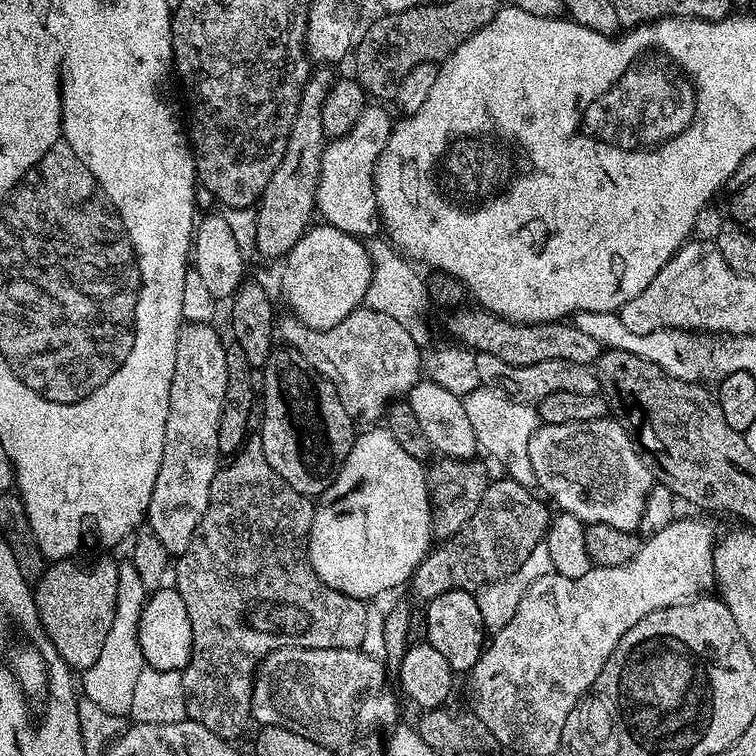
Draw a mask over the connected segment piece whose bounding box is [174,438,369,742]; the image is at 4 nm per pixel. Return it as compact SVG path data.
M259 438L249 439L235 456L216 469L206 514L198 522L190 546L175 561L174 587L182 602L186 602L192 631L192 657L182 669L186 716L229 742L235 741L244 719L249 719L252 682L260 661L282 647L291 624L290 644L294 648L360 648L362 638L366 638L369 605L326 586L308 560L313 511L313 501L294 490L266 462Z

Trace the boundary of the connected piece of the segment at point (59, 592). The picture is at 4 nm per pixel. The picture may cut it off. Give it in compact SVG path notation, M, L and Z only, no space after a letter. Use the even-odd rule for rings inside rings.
M69 558L57 560L51 566L45 567L40 579L35 581L34 595L42 626L54 642L58 654L68 663L69 668L83 670L98 662L98 654L102 654L106 634L110 634L110 626L114 623L120 564L112 560L92 560L89 564L75 564L76 562L75 559Z

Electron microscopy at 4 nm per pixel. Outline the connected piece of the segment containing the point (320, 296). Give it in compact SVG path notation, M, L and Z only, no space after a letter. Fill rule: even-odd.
M323 222L309 227L303 238L288 251L283 264L280 288L284 291L285 302L288 303L287 311L308 328L338 326L338 322L345 320L353 310L364 304L364 295L372 281L372 257L369 256L367 247L350 233Z

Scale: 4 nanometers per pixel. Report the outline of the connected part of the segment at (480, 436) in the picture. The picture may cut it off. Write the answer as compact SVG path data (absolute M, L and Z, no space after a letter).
M479 387L472 393L463 396L466 415L470 418L470 426L474 426L476 443L484 448L505 468L507 479L518 482L523 488L531 489L536 484L534 466L530 466L530 438L538 427L538 412L531 403L513 400L503 392L495 392L493 388Z

